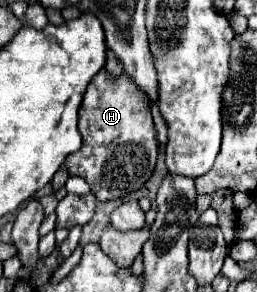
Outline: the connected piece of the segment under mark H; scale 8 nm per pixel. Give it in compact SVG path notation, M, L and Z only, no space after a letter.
M101 70L93 78L81 106L79 132L83 146L65 164L71 176L81 176L89 182L97 200L117 200L143 188L157 162L155 126L143 92L125 74L111 80L107 70Z

